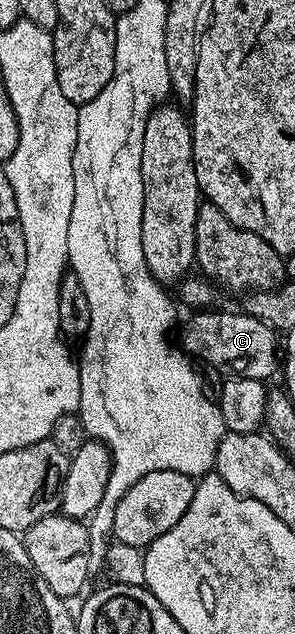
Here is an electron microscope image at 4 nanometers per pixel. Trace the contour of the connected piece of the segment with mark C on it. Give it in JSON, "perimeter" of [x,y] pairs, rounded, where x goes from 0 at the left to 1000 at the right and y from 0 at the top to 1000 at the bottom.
{"perimeter":[[[668,491],[627,513],[607,544],[644,565],[671,566],[712,576],[766,596],[834,595],[915,599],[912,593],[946,582],[946,532],[905,509],[837,497],[827,491],[803,494],[722,494],[725,491]]]}

